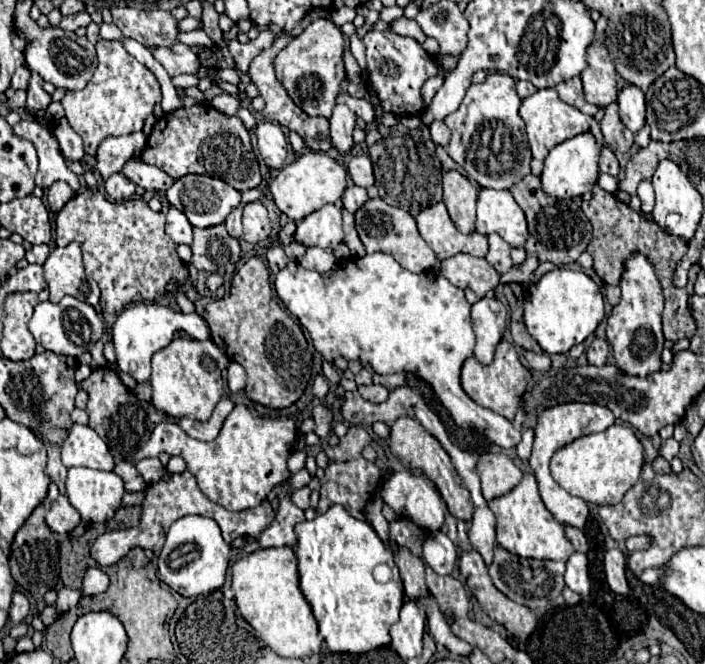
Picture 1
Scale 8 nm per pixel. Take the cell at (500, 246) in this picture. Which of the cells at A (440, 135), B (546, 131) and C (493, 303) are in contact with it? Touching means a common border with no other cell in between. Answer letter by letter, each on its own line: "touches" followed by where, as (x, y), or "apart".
A: apart
B: apart
C: apart

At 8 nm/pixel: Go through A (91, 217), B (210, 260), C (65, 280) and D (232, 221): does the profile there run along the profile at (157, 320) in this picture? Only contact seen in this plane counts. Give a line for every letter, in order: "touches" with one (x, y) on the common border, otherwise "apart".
A: touches (138, 301)
B: apart
C: apart
D: apart

